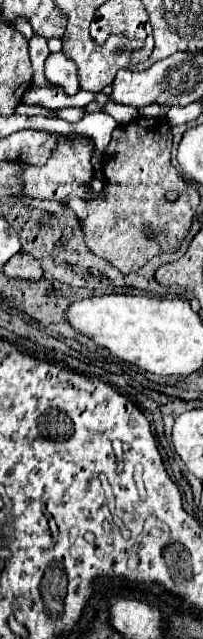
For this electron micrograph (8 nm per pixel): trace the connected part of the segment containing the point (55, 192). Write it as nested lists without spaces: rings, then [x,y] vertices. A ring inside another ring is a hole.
[[[73,135],[73,137],[57,137],[57,147],[51,155],[51,159],[43,165],[43,167],[33,167],[33,165],[25,165],[23,167],[23,175],[21,183],[23,183],[23,197],[31,197],[31,199],[41,199],[41,201],[55,201],[59,205],[65,205],[65,199],[69,195],[77,195],[81,199],[91,199],[91,197],[99,197],[103,193],[95,193],[89,183],[93,179],[93,165],[91,165],[91,157],[93,157],[93,149],[95,143],[89,137],[83,135]]]

